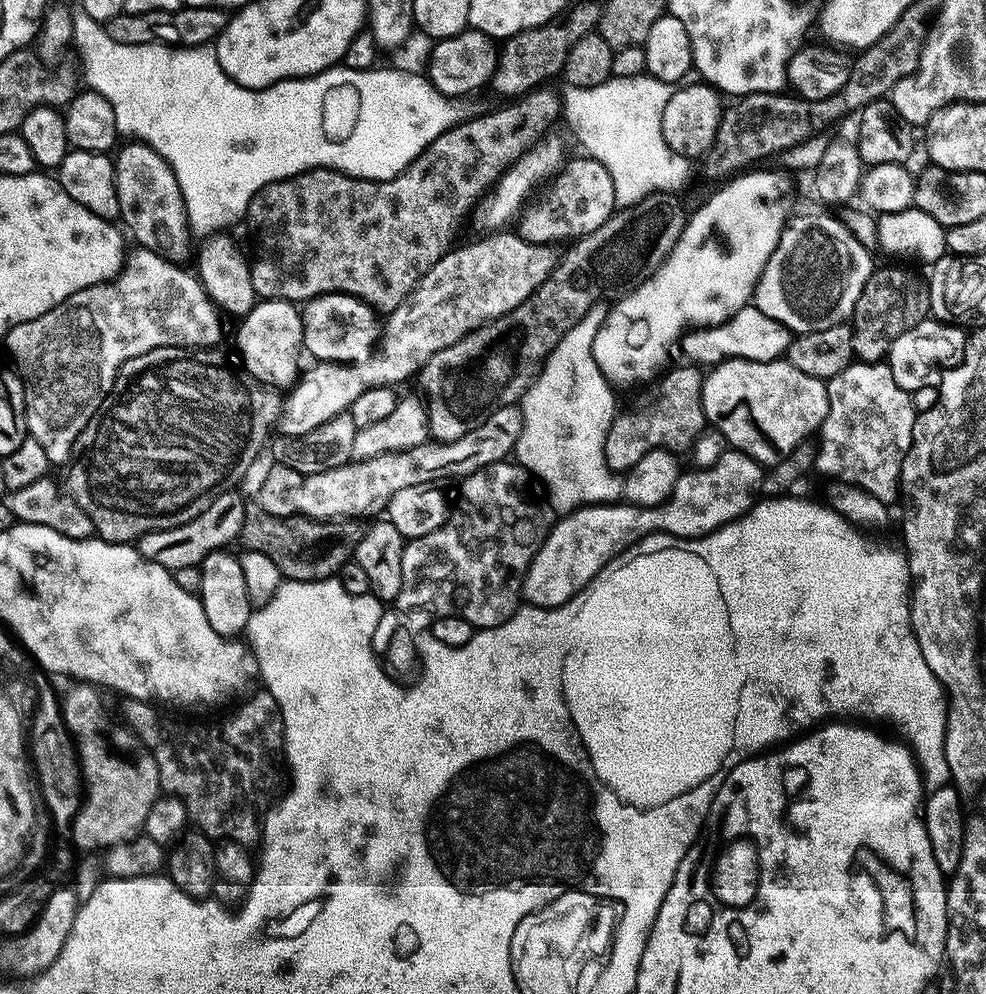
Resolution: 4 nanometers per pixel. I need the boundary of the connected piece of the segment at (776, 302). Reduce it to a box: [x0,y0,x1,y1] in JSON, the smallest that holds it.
[751,215,874,334]

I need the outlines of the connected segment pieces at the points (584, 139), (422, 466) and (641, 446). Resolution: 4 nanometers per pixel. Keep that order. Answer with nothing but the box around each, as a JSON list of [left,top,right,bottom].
[[562,74,693,208],[303,407,524,522],[605,362,706,473]]

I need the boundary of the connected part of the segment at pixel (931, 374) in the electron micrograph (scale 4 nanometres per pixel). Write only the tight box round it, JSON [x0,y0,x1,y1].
[886,318,969,394]

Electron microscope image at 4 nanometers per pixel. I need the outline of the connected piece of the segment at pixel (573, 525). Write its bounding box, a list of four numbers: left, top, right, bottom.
[522,450,765,608]

